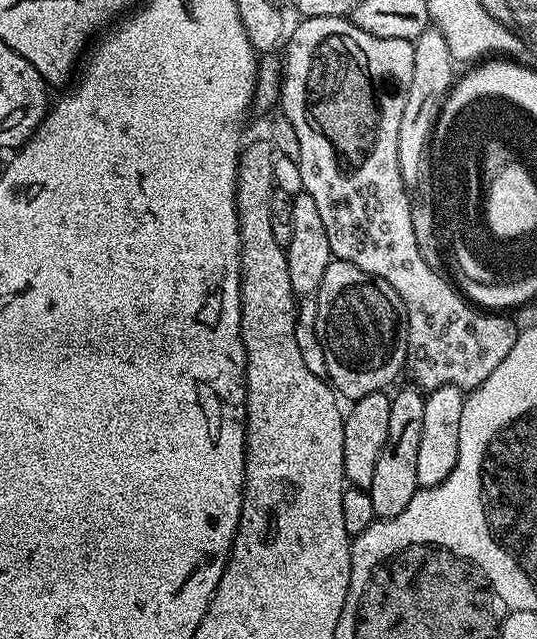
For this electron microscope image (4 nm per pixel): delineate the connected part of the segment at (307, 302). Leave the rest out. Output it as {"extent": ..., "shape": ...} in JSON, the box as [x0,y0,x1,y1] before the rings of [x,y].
{"extent":[285,191,334,378],"shape":[[[303,191],[296,194],[291,207],[291,243],[285,248],[287,272],[291,274],[291,291],[297,301],[297,322],[295,323],[295,343],[299,343],[299,351],[303,355],[303,363],[307,363],[311,375],[328,378],[327,363],[323,359],[323,347],[319,343],[319,335],[315,327],[317,300],[319,299],[319,283],[323,283],[323,271],[327,271],[330,261],[334,260],[331,243],[327,243],[327,230],[323,227],[323,219],[319,216],[319,207],[315,207],[315,199]]]}

